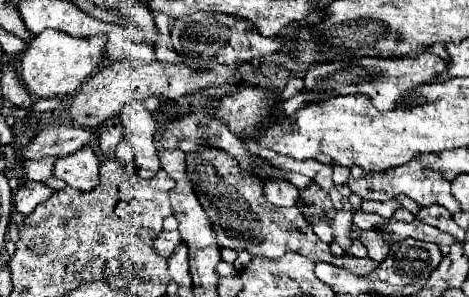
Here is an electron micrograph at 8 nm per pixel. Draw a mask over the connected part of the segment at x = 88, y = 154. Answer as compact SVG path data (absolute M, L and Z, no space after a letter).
M82 147L80 151L58 157L54 165L54 177L62 179L68 187L76 191L94 191L100 183L100 161L90 147Z

